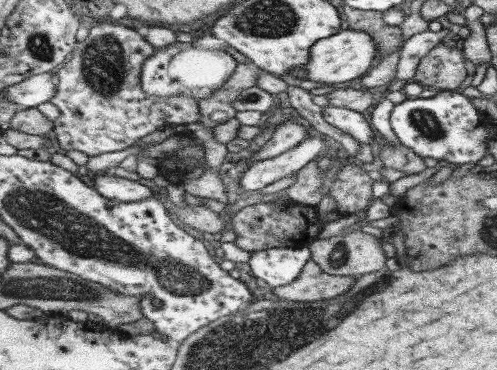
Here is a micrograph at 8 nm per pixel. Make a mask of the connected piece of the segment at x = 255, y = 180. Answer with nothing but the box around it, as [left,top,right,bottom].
[240,136,332,193]

